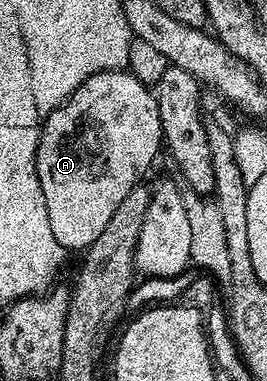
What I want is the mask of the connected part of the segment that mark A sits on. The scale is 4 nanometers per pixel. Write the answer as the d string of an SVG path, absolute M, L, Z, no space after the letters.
M126 69L102 71L86 79L86 81L43 122L43 130L39 132L39 144L37 145L37 157L35 158L37 177L41 181L41 193L45 193L45 209L49 209L49 225L53 229L53 237L57 237L59 244L61 244L64 249L71 250L72 247L73 250L79 252L82 252L89 245L93 245L93 241L97 241L98 235L105 229L105 224L109 222L109 217L113 217L113 212L117 209L117 205L121 205L121 201L125 201L125 197L129 197L129 193L134 187L140 186L142 179L139 178L150 169L151 162L158 157L159 151L161 155L161 148L163 146L161 117L157 113L157 101L155 100L154 90L152 90L148 84L137 81L137 77L133 77L131 72Z

